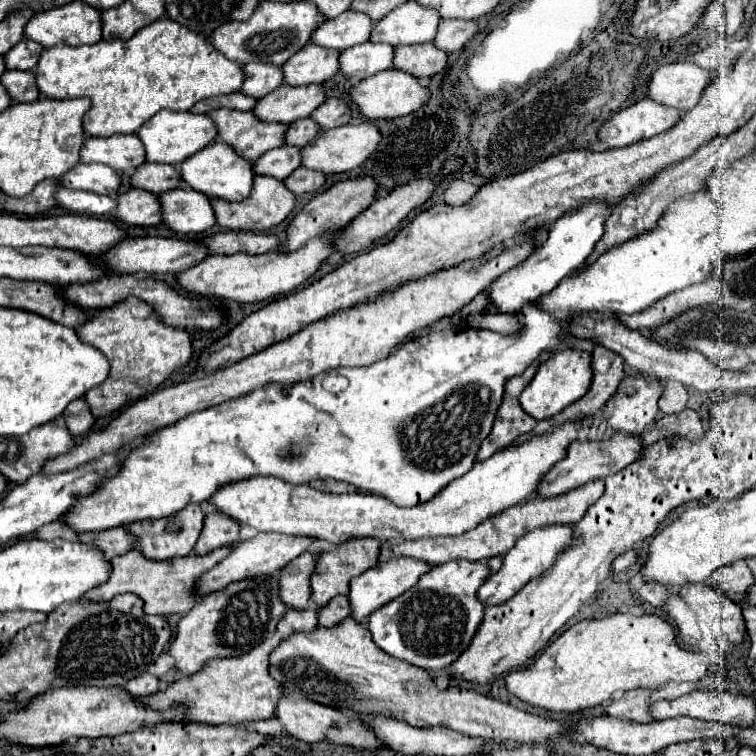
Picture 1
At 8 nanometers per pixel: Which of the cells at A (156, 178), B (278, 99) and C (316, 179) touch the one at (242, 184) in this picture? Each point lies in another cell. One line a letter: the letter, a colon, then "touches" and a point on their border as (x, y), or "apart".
A: touches (180, 174)
B: apart
C: apart

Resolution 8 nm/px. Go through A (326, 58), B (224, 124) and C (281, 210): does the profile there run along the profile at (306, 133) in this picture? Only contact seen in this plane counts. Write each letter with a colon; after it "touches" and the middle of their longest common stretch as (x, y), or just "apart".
A: apart
B: touches (285, 134)
C: apart

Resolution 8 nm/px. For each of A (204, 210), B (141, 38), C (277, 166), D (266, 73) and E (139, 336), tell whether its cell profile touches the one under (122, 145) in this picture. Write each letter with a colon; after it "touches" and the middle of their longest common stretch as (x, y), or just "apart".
A: apart
B: touches (111, 135)
C: apart
D: apart
E: apart

